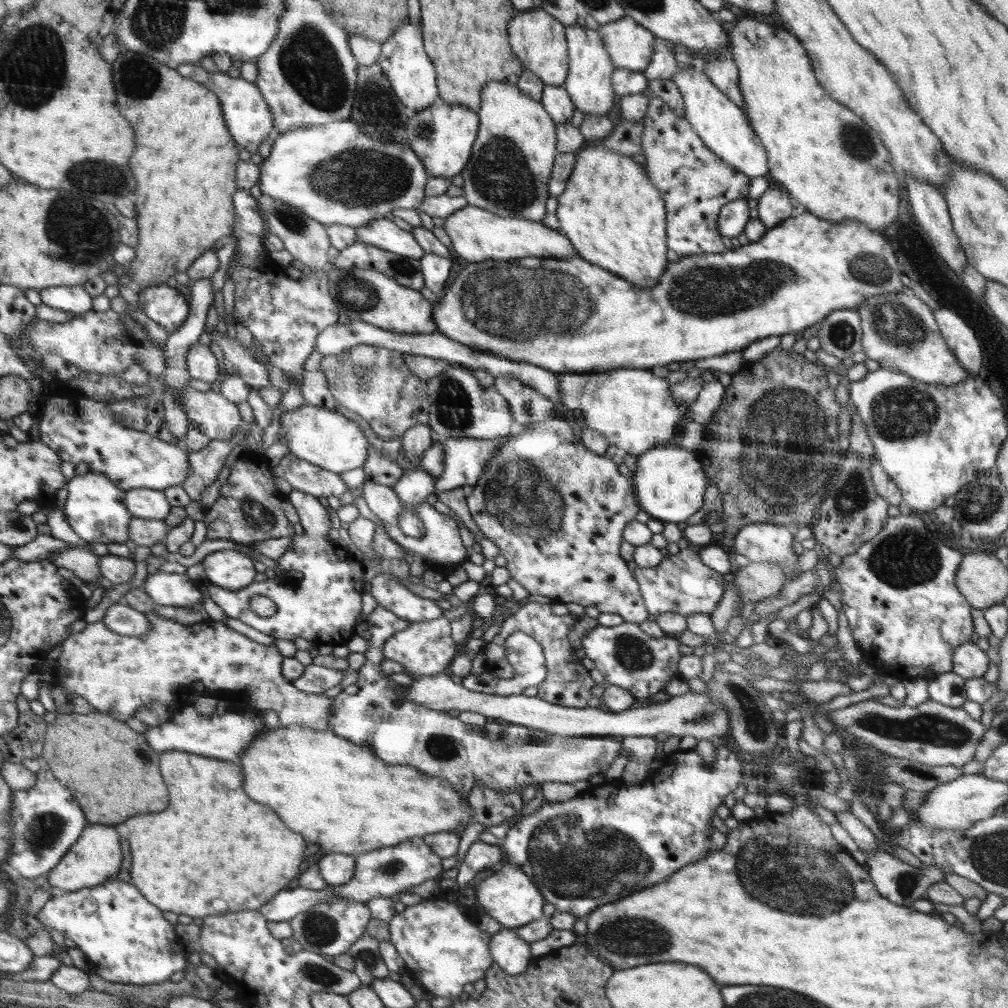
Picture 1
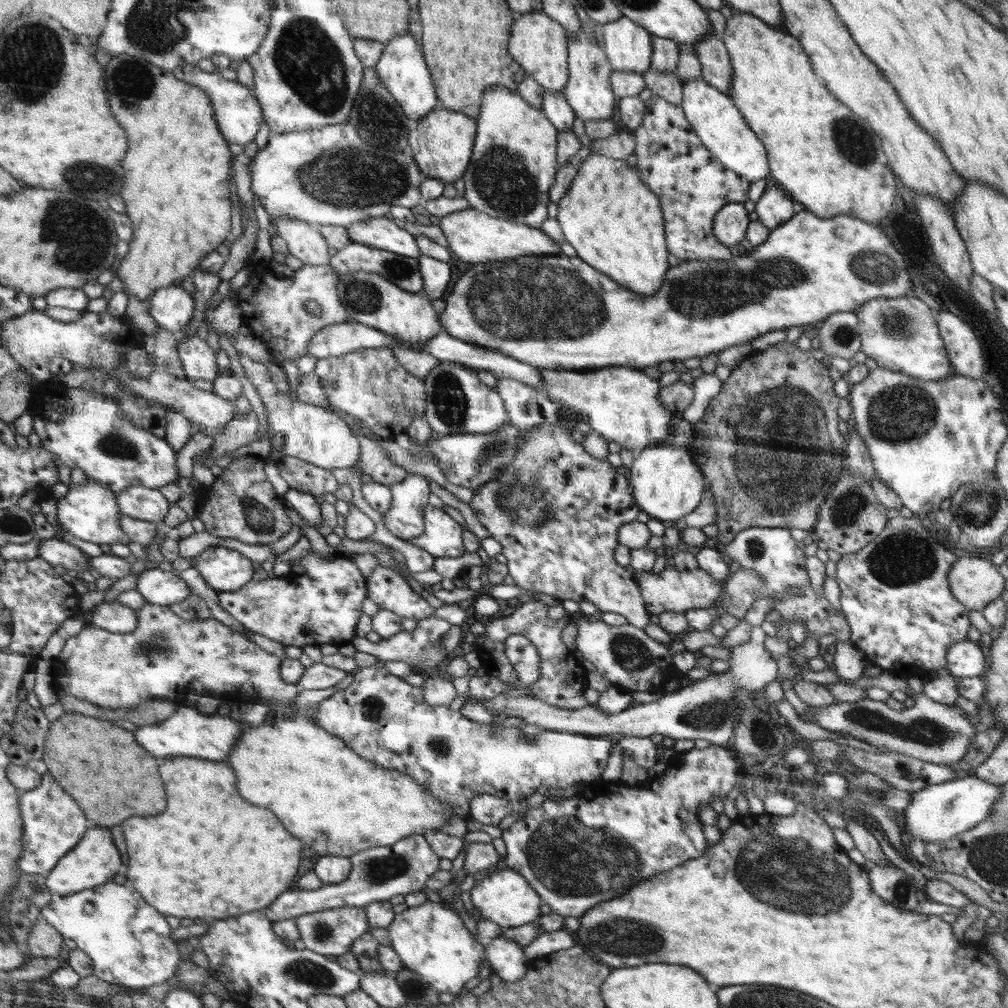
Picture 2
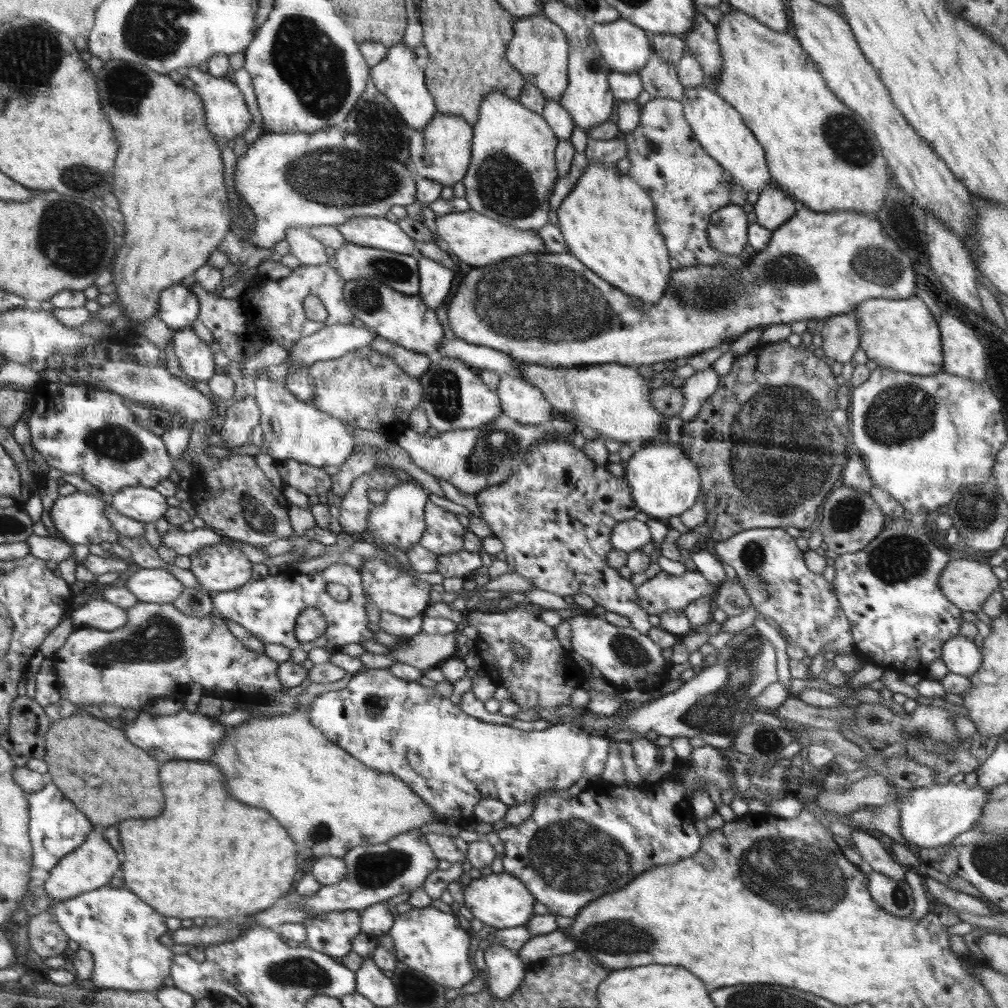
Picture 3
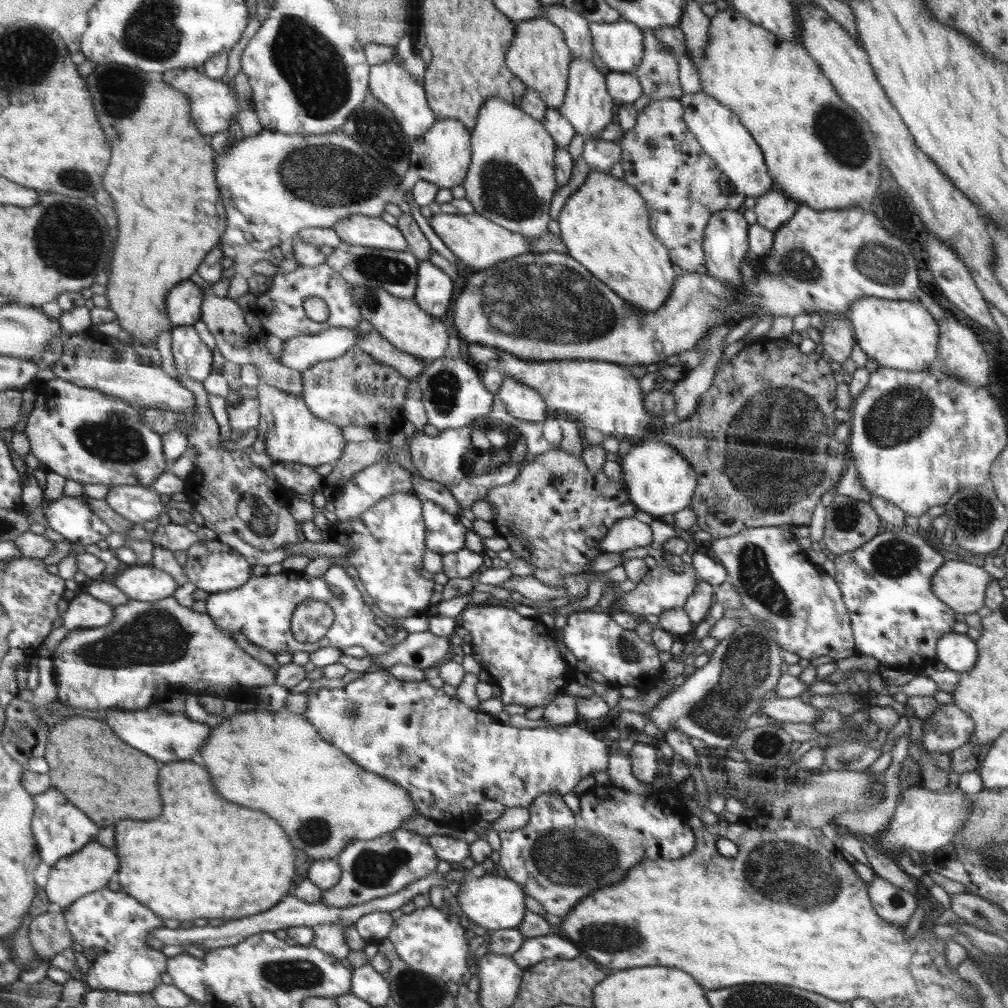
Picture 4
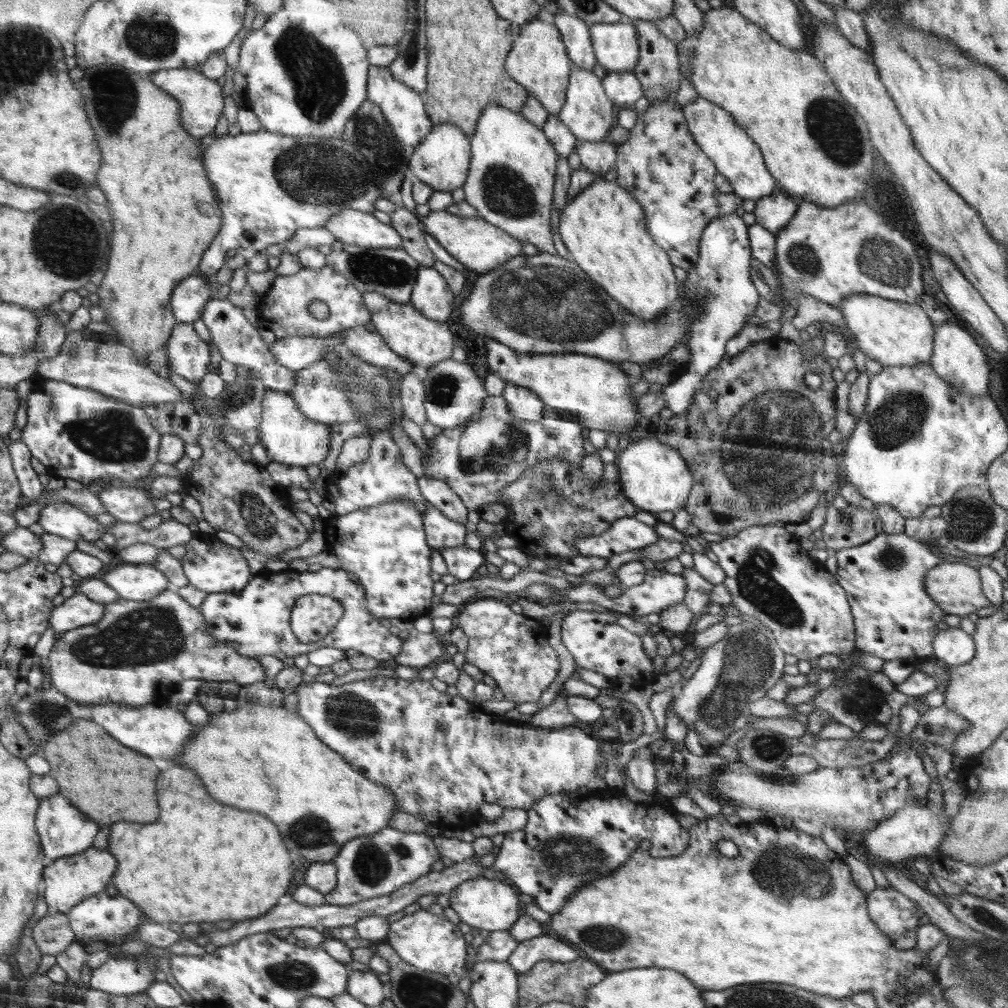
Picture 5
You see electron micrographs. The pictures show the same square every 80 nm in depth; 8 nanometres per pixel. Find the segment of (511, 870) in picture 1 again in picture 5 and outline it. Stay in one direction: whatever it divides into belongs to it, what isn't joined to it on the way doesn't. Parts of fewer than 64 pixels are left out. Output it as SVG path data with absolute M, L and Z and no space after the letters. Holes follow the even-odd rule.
M487 875L477 877L471 881L463 882L455 889L449 891L450 905L449 913L462 921L469 924L477 930L506 931L515 924L518 918L518 894L514 892L514 888L510 888L508 884L502 884L502 877L497 875Z

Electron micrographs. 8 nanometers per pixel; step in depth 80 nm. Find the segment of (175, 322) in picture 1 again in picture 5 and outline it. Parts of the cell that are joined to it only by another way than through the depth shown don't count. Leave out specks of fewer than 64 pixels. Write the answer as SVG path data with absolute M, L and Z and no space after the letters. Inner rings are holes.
M196 272L191 277L184 278L172 294L171 308L175 320L180 323L194 323L202 318L204 306L212 296L207 277Z

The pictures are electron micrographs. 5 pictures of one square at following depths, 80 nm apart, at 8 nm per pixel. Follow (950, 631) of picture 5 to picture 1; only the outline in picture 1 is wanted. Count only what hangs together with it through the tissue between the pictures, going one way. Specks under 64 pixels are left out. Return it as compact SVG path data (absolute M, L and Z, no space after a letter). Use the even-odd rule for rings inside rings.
M970 642L954 649L951 671L965 679L980 678L988 670L989 664L990 659L986 655L986 651Z

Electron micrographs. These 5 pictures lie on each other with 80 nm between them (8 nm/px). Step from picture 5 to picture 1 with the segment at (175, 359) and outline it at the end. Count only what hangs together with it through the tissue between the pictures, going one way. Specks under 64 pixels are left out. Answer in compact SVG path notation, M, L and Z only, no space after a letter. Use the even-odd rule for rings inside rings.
M194 343L186 353L187 373L194 380L215 383L218 380L218 360L212 356L208 345Z

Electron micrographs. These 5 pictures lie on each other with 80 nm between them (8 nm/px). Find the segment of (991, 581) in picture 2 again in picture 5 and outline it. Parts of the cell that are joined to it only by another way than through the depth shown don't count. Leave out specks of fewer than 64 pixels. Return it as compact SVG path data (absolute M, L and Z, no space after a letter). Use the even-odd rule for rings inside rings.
M944 560L925 574L925 590L947 614L966 617L990 602L982 592L979 570Z

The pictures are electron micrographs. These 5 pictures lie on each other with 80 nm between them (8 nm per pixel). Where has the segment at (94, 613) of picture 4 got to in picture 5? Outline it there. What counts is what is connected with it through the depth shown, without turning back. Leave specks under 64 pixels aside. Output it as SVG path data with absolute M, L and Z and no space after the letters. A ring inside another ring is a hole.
M76 592L60 601L50 618L49 628L55 634L61 635L81 626L97 623L106 614L106 605L96 602L86 594Z

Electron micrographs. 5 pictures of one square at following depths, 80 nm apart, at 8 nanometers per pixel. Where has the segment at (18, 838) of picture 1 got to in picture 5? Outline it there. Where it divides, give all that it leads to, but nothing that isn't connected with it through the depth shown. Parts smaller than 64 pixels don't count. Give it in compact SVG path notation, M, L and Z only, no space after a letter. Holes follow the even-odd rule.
M60 794L39 800L35 826L38 828L39 837L42 839L44 855L50 862L59 861L65 856L80 855L84 850L90 849L96 832L98 832L96 822L90 820L86 814L82 814L78 808L74 808Z

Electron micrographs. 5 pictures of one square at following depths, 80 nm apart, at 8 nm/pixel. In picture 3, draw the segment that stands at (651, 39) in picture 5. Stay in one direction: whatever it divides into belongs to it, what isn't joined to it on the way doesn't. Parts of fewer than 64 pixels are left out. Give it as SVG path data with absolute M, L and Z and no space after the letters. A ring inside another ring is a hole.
M652 53L648 62L636 73L651 98L673 98L677 101L683 98L685 88L672 61Z

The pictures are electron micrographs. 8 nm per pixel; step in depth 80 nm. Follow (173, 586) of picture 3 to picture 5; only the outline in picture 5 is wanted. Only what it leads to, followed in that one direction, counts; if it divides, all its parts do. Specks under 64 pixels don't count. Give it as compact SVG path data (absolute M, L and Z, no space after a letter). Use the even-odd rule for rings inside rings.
M123 563L109 569L101 578L112 590L118 593L120 599L149 601L168 590L170 579L159 568L149 564Z

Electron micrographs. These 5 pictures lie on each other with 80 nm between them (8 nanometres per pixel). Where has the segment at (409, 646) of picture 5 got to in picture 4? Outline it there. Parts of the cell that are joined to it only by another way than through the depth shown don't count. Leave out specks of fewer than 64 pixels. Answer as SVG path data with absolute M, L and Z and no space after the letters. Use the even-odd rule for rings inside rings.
M426 630L424 632L408 633L406 638L388 654L371 656L376 668L390 669L396 664L407 664L423 671L430 666L437 666L447 658L447 652L452 648L454 638L438 636Z

